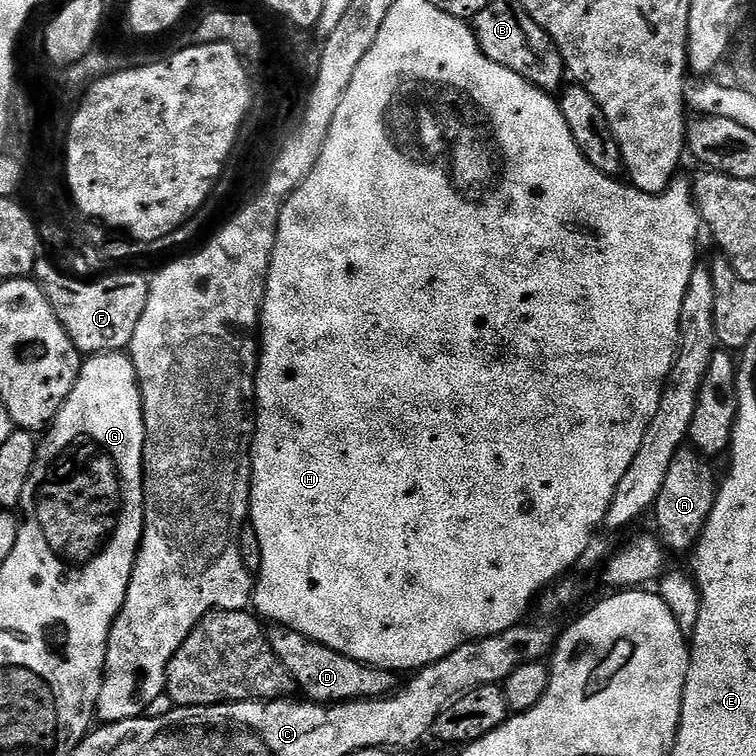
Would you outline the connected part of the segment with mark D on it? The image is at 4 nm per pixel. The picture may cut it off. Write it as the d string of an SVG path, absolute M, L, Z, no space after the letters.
M272 626L267 634L274 654L292 675L295 687L301 688L311 703L331 706L348 704L351 700L377 700L391 696L398 687L397 677L388 669L372 668L354 658L346 658L346 654L338 654L338 650L330 650L322 642L314 642L294 630Z

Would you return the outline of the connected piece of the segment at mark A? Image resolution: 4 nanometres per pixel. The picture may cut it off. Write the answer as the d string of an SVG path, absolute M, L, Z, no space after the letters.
M688 446L681 448L674 462L670 462L670 471L666 473L666 482L662 482L662 490L658 494L654 509L655 535L669 553L691 553L704 532L716 501L718 487L718 472L716 476L715 470L708 464L711 463L705 457Z

